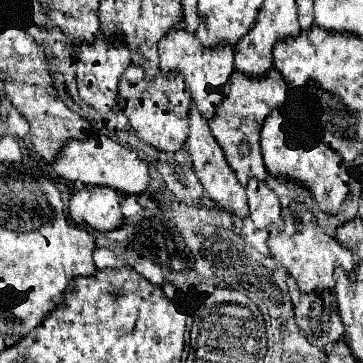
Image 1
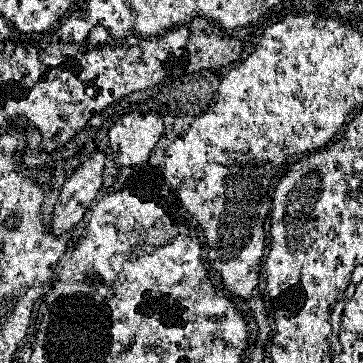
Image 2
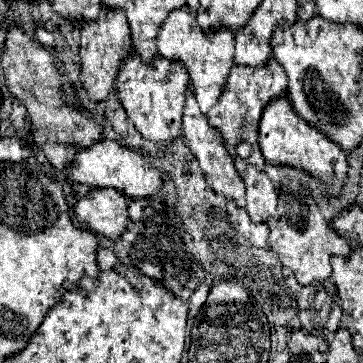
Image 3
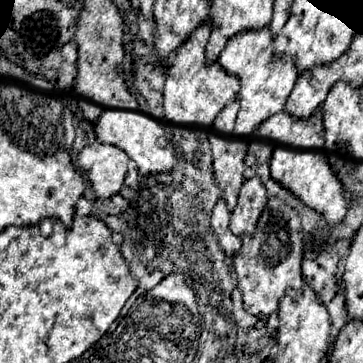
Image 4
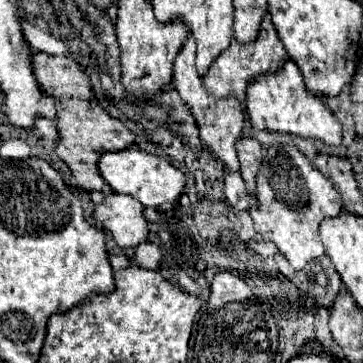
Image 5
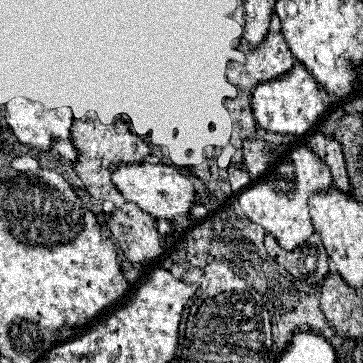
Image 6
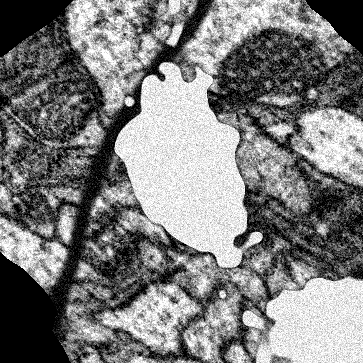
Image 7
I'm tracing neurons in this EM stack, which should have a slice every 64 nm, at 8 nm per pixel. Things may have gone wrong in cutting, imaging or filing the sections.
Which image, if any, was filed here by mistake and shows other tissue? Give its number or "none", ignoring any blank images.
2

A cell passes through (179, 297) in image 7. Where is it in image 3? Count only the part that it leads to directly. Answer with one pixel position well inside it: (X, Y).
(283, 137)

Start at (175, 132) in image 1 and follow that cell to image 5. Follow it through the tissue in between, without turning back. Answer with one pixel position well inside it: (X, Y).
(149, 50)

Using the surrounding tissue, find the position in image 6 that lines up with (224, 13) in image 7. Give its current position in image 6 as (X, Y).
(42, 280)

